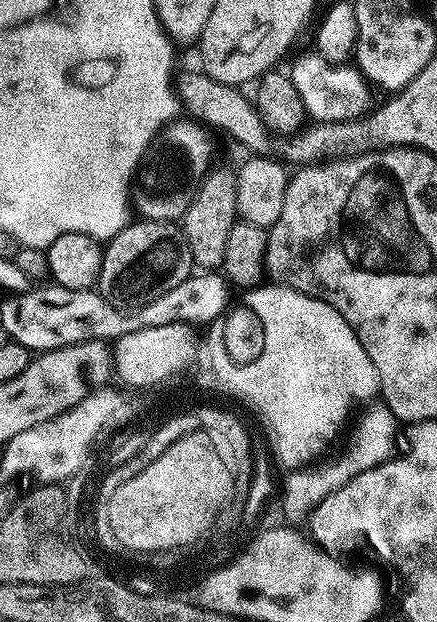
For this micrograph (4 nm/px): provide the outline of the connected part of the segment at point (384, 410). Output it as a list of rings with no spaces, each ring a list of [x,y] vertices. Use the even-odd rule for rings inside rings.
[[[377,401],[369,407],[357,419],[345,448],[341,451],[338,459],[330,463],[322,462],[320,465],[310,465],[304,469],[297,469],[285,483],[285,515],[289,519],[304,520],[306,516],[318,507],[324,499],[333,491],[338,491],[347,481],[351,481],[359,473],[363,473],[372,467],[378,467],[388,459],[394,458],[393,446],[397,443],[397,427],[399,420],[392,415],[384,402]],[[377,403],[377,404],[376,404]],[[325,463],[325,464],[324,464]],[[321,466],[322,467],[317,467]]]

